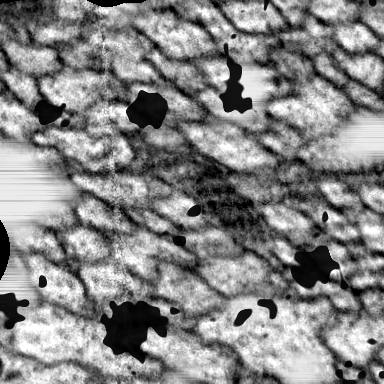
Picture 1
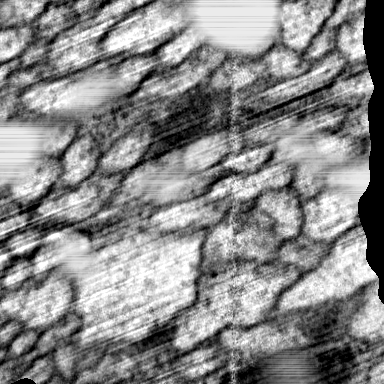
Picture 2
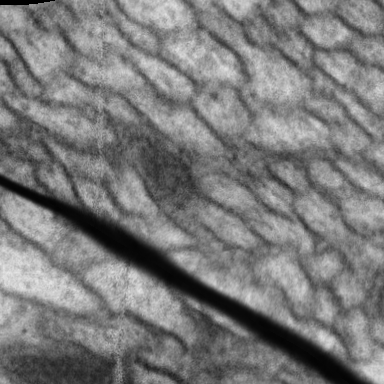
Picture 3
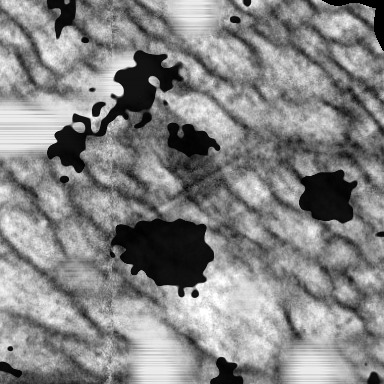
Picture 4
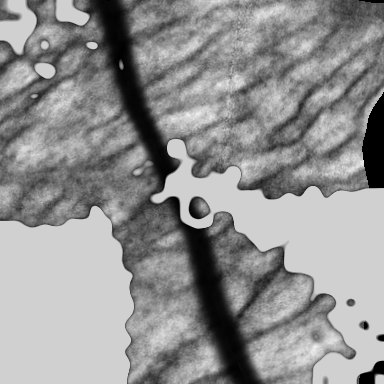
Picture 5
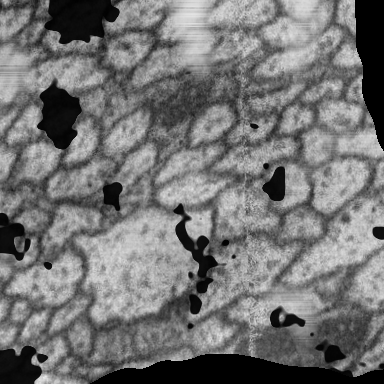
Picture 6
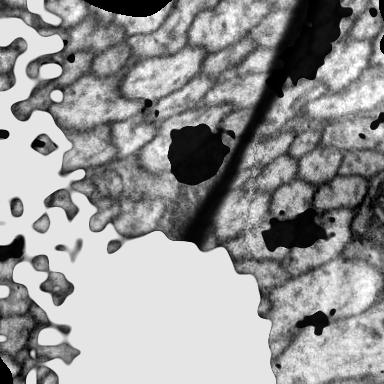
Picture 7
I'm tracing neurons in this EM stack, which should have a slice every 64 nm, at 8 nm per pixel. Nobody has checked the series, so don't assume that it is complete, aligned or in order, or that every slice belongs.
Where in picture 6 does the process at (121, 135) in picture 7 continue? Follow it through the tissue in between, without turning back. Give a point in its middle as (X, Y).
(123, 54)

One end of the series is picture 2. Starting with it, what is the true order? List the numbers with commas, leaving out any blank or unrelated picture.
2, 6, 3, 4, 5, 7, 1

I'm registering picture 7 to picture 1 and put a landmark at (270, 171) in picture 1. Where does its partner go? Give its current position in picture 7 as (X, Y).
(137, 175)

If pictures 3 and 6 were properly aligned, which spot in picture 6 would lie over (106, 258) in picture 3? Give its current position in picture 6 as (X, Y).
(268, 248)

